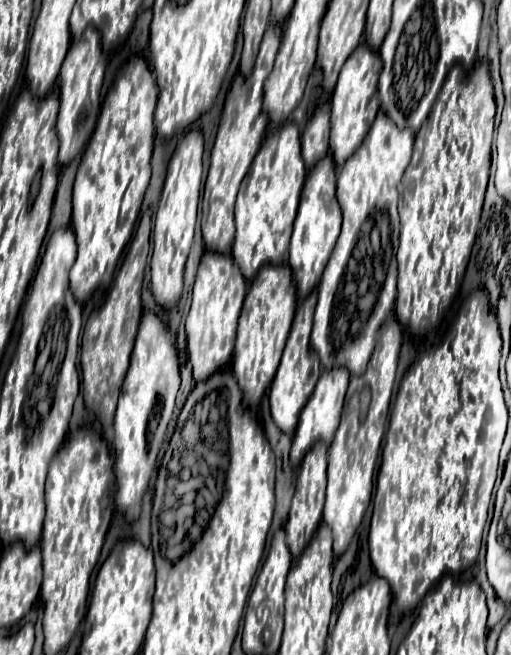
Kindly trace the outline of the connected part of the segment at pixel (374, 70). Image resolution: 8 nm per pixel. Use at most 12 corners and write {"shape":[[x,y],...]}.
{"shape":[[359,44],[331,98],[331,156],[341,166],[379,111],[383,62]]}

